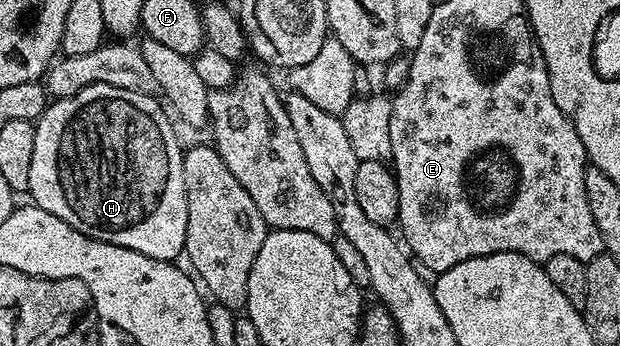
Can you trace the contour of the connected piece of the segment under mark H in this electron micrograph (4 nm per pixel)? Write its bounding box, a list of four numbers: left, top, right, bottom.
[27,83,187,261]

